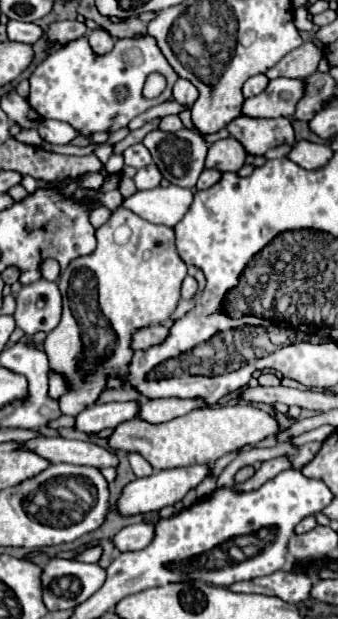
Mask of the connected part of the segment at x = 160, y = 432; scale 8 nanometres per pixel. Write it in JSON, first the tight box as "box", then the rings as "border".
{"box":[109,403,277,469],"border":[[[247,403],[241,405],[223,405],[223,407],[199,407],[189,411],[183,417],[177,417],[167,423],[151,425],[139,419],[125,421],[123,425],[117,425],[115,431],[109,437],[109,449],[113,451],[125,451],[139,453],[145,457],[153,469],[175,469],[175,467],[187,467],[197,463],[213,463],[219,457],[237,451],[245,445],[257,445],[265,437],[273,435],[277,431],[277,421]]]}

